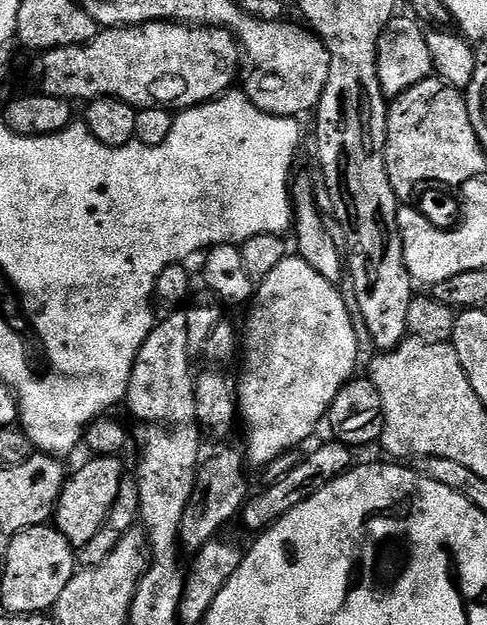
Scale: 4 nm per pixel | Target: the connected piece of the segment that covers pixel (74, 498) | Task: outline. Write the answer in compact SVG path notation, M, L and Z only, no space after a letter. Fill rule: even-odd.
M93 456L89 460L90 462L83 463L74 474L72 471L68 475L55 515L58 532L75 548L91 544L95 532L105 527L105 523L109 520L109 513L122 497L123 479L127 474L127 471L121 467L120 457Z

